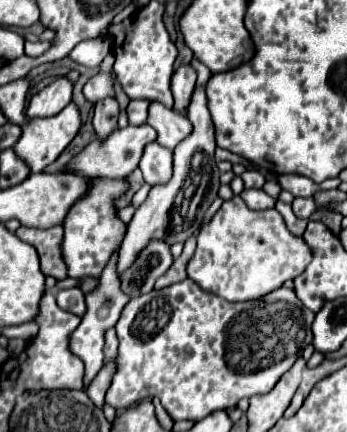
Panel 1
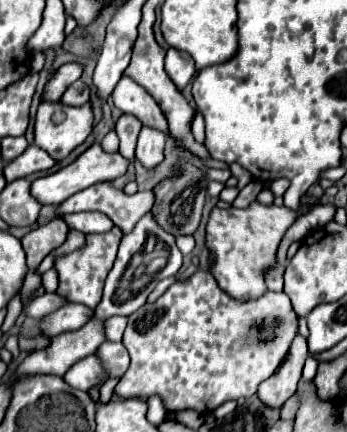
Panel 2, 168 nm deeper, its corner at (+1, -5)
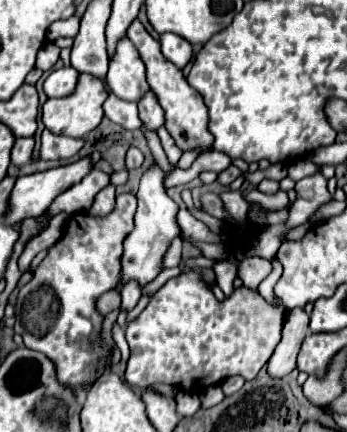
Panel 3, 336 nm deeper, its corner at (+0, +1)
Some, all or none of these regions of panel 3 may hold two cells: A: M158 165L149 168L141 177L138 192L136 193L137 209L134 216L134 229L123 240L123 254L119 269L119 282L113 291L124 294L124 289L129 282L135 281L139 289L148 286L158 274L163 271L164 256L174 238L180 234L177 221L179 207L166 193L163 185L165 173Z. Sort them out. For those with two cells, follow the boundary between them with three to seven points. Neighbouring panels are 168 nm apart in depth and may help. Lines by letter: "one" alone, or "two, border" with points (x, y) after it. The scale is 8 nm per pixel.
A: one

